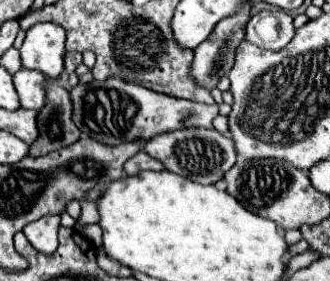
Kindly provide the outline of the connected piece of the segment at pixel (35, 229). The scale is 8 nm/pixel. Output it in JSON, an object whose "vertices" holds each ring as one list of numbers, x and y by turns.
{"vertices":[[42,216,40,220,26,224,22,232,38,252,54,254,58,248,58,226,60,216]]}

